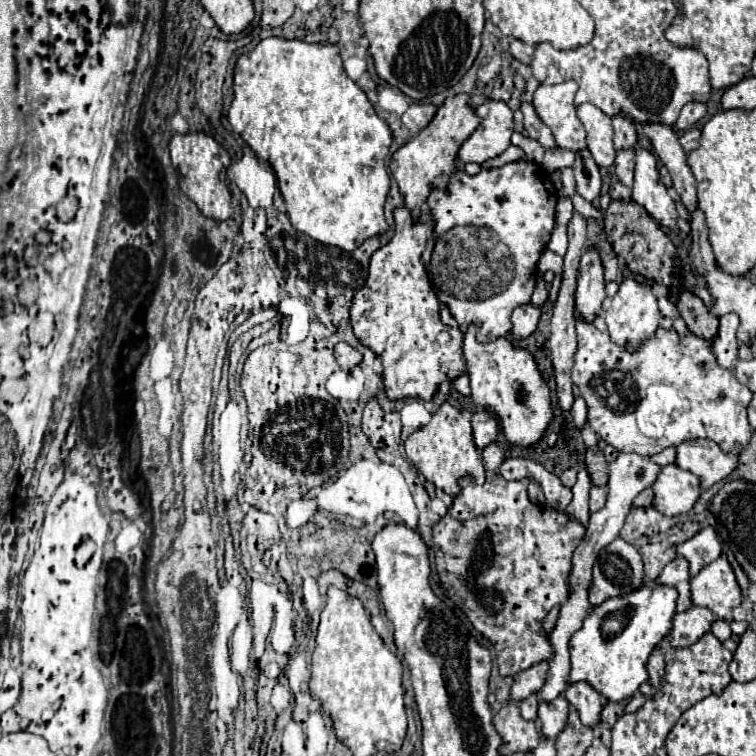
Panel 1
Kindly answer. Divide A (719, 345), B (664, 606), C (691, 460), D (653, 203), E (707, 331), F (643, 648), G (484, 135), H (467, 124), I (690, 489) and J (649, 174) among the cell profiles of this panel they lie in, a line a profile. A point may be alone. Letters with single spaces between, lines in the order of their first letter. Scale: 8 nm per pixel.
A
B F
C
D J
E
G
H
I

